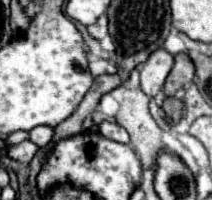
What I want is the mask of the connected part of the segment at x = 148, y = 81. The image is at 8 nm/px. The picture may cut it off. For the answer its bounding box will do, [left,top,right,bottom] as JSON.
[140,48,174,107]

